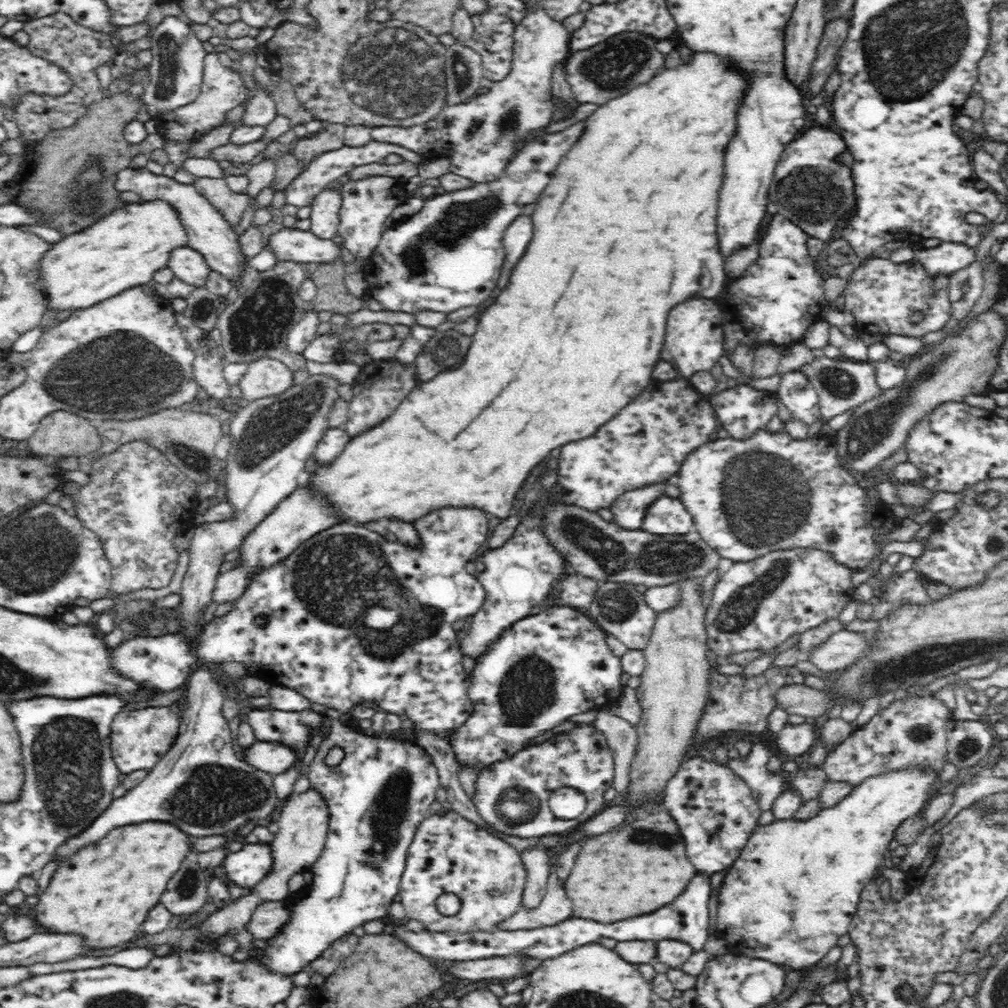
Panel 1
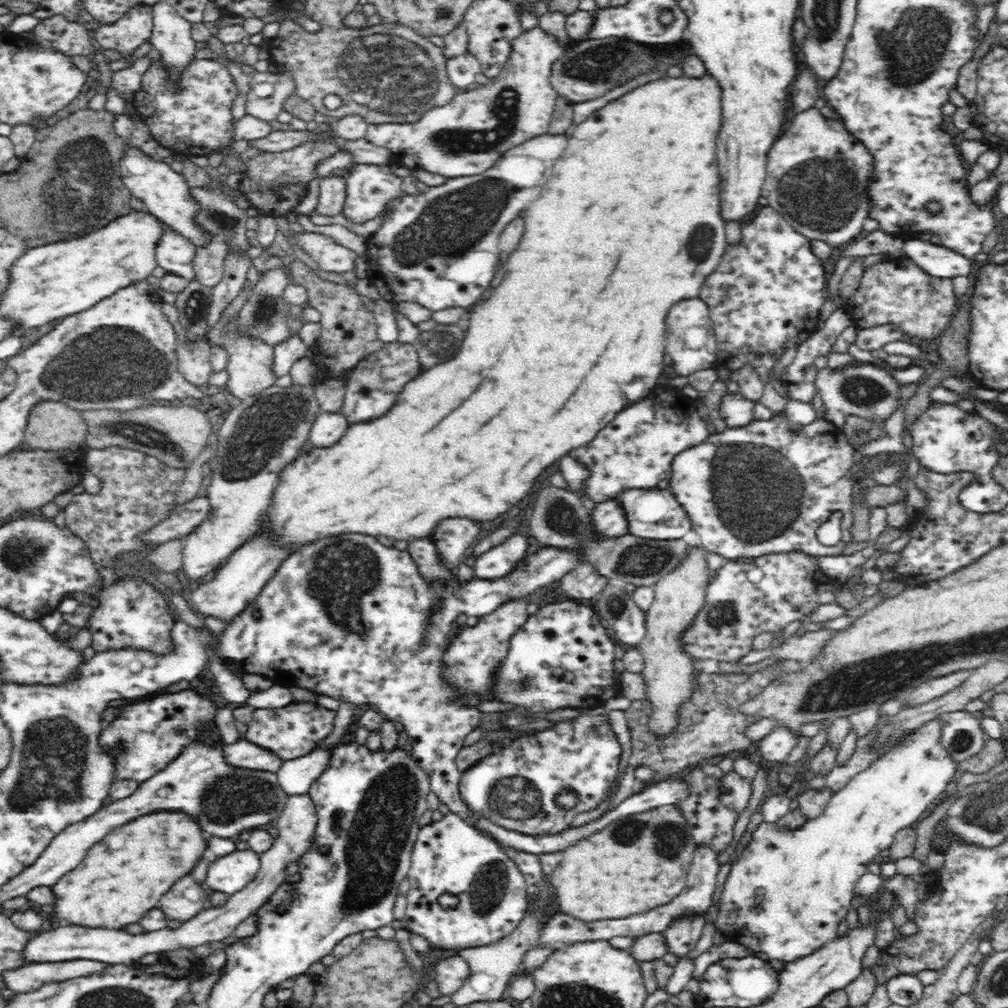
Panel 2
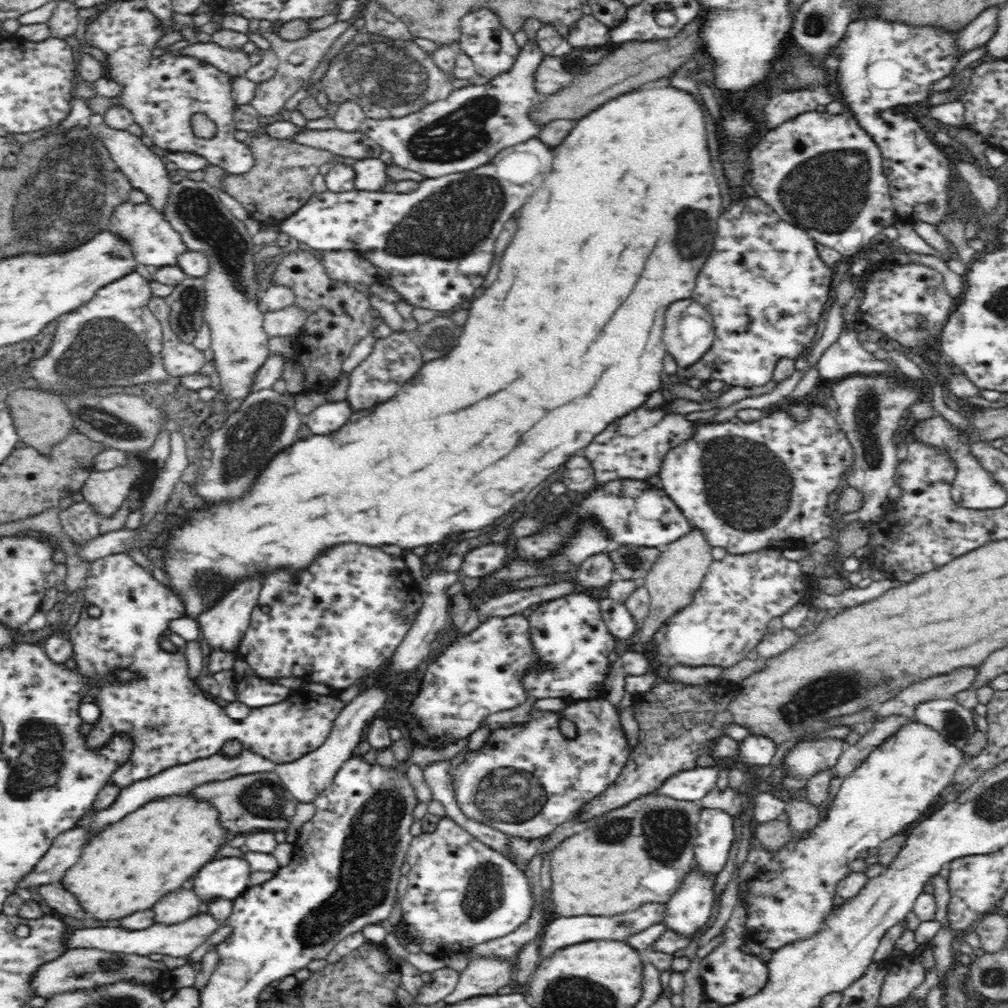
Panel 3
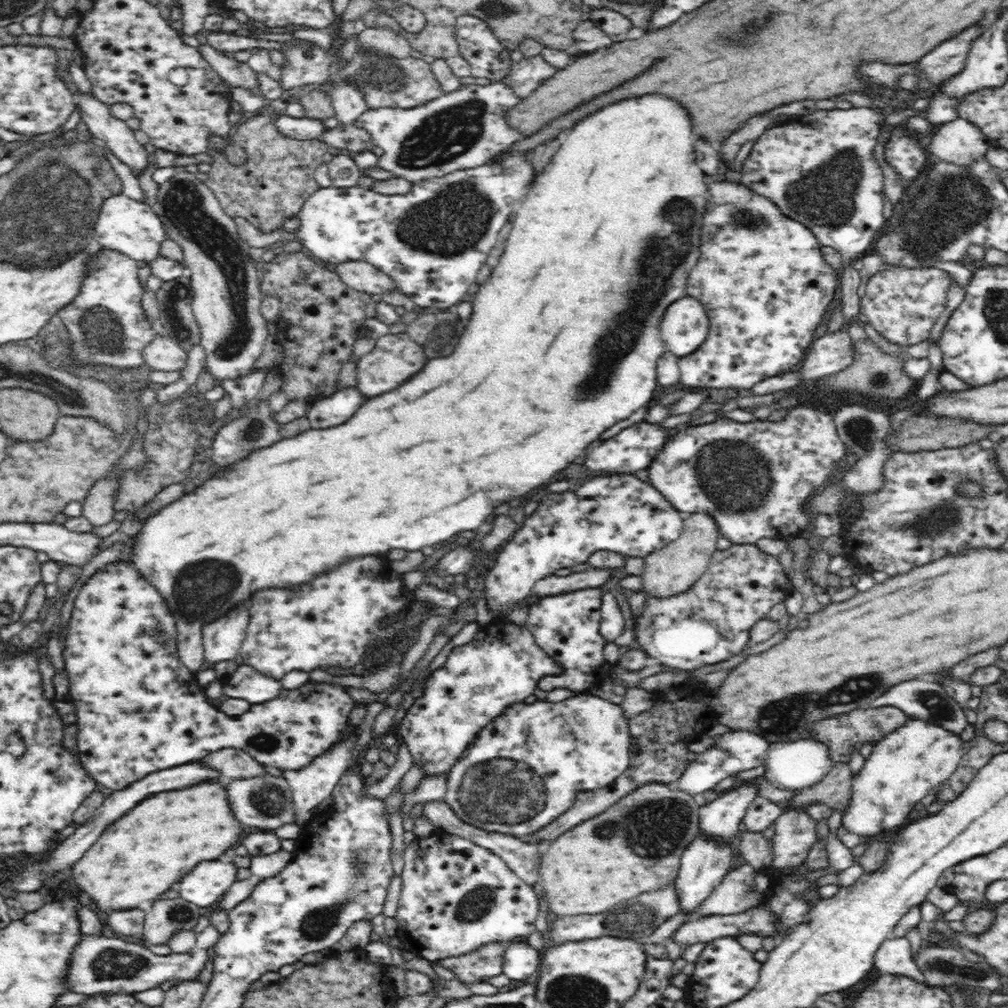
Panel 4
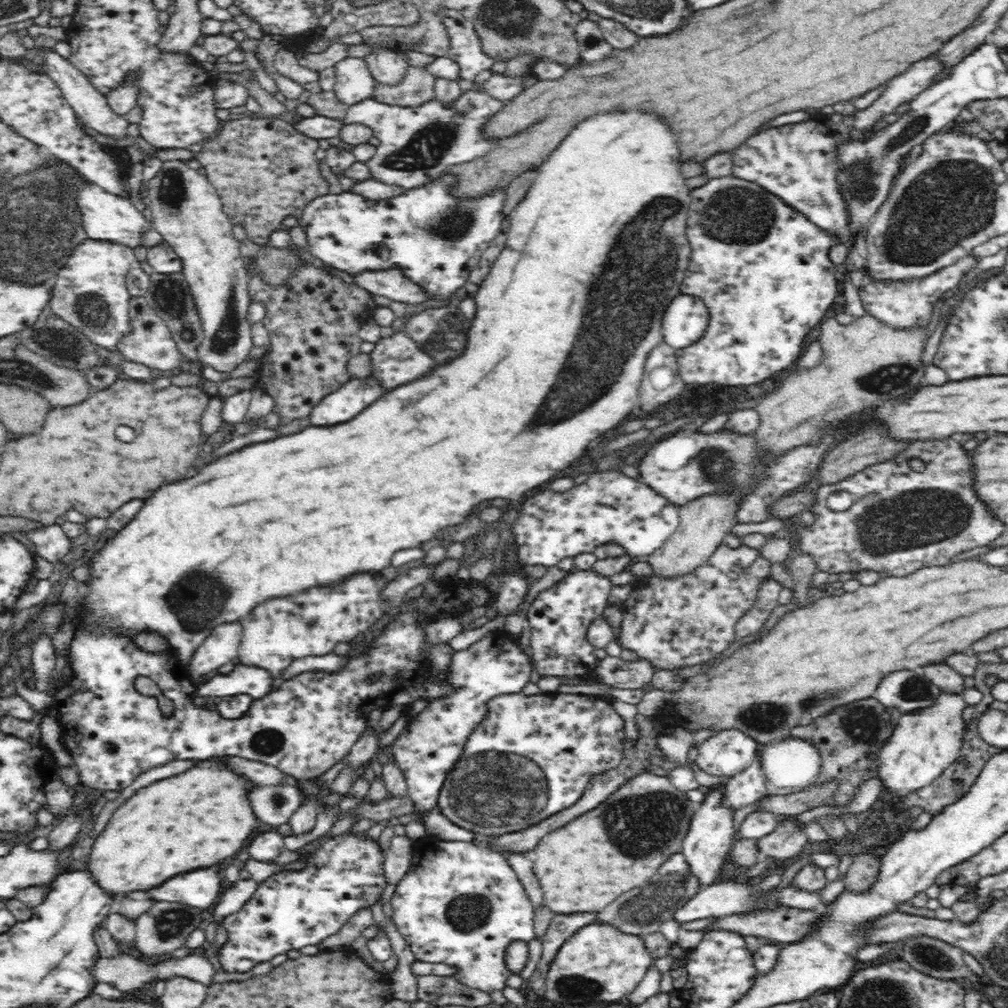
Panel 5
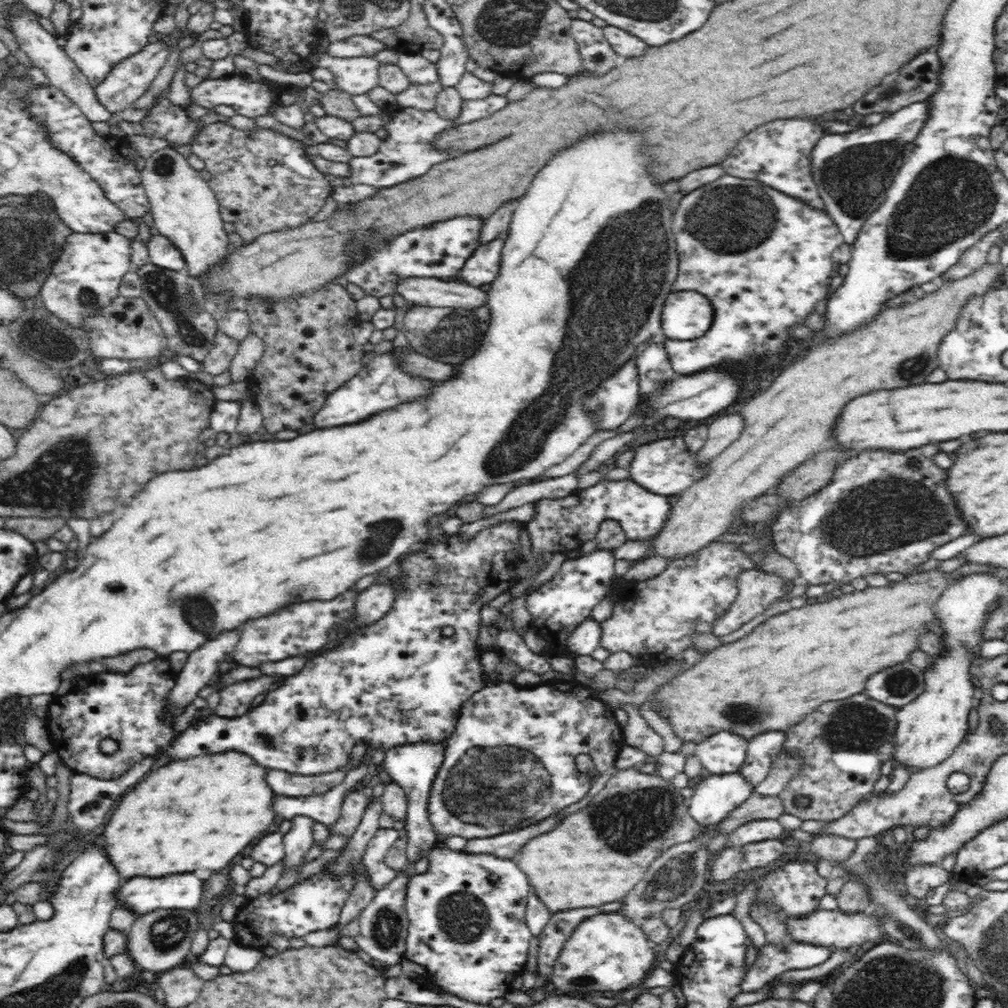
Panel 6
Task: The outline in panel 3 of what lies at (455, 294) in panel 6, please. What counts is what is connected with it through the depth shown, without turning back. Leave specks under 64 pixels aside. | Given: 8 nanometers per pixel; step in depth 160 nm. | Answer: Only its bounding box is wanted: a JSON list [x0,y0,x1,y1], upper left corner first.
[322,250,379,285]

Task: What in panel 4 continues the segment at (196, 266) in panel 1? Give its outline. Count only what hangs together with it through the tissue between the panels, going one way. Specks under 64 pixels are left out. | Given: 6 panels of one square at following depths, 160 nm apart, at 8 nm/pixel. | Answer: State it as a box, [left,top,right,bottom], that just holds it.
[93,194,167,263]

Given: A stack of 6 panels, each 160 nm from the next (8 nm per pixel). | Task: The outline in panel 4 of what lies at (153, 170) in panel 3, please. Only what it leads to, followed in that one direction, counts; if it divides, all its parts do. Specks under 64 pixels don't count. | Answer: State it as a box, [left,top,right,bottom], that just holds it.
[74,87,148,174]

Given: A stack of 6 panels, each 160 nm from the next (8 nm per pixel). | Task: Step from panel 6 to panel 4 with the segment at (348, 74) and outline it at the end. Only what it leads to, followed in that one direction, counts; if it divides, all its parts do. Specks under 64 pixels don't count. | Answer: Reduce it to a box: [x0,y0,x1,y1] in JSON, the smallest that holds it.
[330,77,369,124]

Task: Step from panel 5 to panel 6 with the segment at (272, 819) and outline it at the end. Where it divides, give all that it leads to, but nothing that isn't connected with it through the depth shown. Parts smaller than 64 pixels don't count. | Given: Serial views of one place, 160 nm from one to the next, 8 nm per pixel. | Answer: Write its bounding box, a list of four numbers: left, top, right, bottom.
[274,747,373,827]

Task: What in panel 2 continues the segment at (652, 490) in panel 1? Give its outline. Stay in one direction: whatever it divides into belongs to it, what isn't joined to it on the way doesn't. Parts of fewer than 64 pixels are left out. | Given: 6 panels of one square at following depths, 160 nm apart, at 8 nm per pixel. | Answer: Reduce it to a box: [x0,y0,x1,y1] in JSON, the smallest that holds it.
[591,499,628,537]

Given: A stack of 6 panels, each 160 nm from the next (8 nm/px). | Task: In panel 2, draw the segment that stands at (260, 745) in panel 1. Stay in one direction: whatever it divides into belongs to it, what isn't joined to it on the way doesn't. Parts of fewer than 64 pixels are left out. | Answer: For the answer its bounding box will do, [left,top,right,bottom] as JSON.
[224,738,282,772]

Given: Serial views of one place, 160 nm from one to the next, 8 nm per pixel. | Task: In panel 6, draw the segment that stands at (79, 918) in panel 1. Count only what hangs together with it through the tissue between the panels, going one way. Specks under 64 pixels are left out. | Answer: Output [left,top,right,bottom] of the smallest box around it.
[104,754,274,880]

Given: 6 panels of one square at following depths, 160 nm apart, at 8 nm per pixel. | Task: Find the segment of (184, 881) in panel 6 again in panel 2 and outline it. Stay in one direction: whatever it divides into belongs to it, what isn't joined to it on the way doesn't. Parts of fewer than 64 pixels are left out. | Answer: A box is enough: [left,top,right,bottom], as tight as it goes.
[206,849,260,895]

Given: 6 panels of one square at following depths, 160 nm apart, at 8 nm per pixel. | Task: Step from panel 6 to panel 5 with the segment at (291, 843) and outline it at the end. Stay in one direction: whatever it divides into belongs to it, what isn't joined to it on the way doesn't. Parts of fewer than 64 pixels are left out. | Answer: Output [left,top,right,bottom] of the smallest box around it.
[289,781,319,836]

